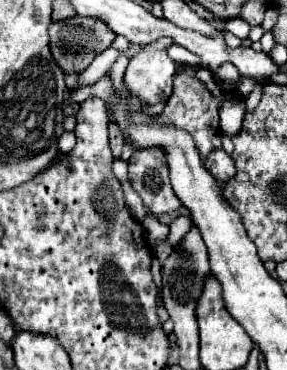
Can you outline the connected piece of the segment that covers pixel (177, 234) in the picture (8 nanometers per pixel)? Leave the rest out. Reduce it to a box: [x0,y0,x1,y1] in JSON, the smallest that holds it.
[170,215,190,245]

